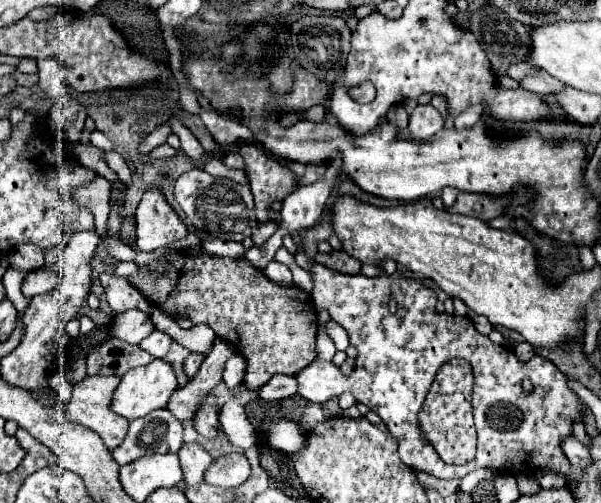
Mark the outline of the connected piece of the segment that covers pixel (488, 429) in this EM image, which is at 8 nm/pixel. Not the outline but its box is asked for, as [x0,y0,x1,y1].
[297,263,581,479]

